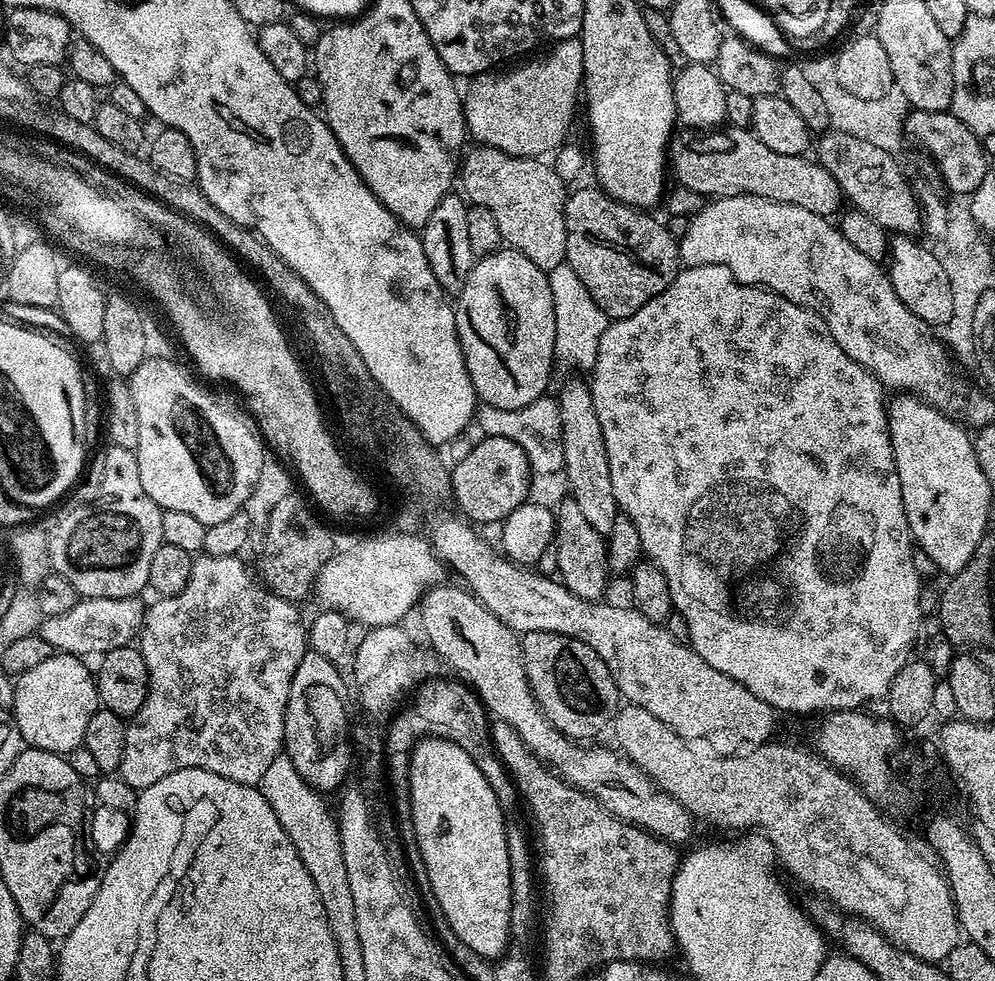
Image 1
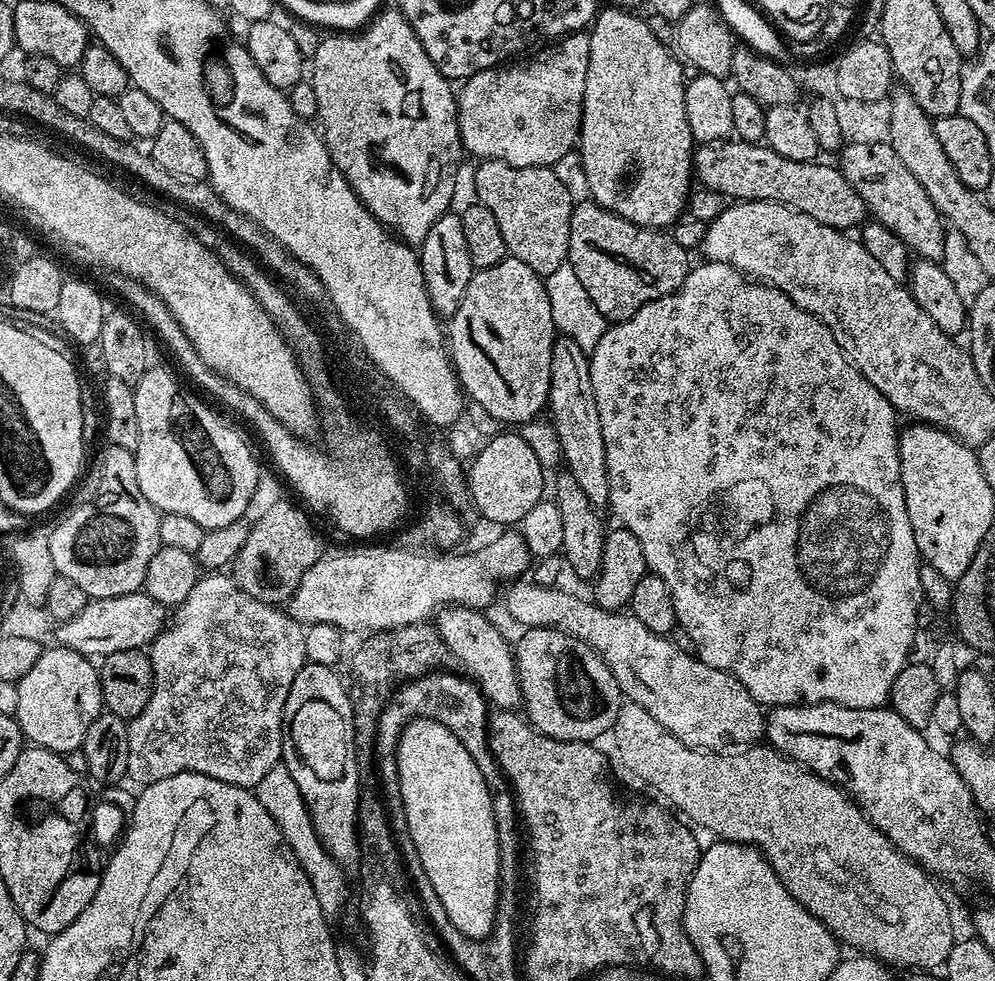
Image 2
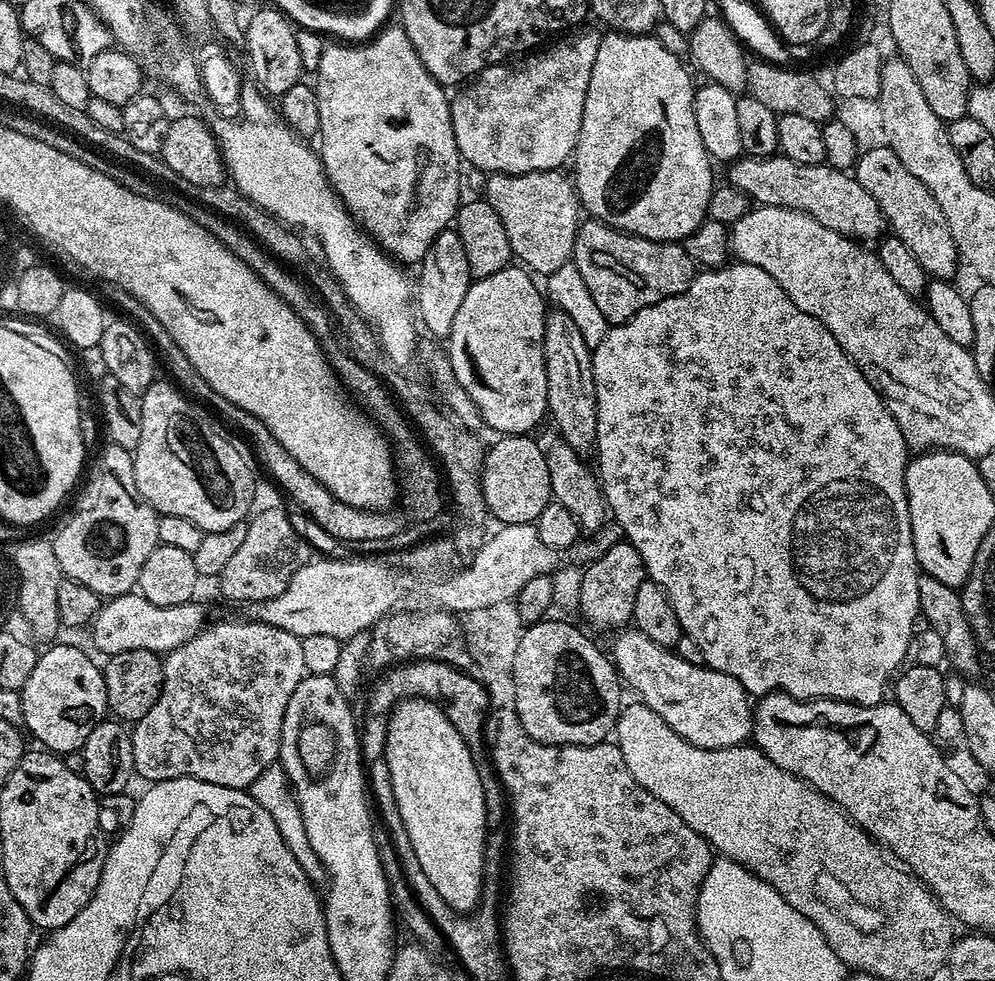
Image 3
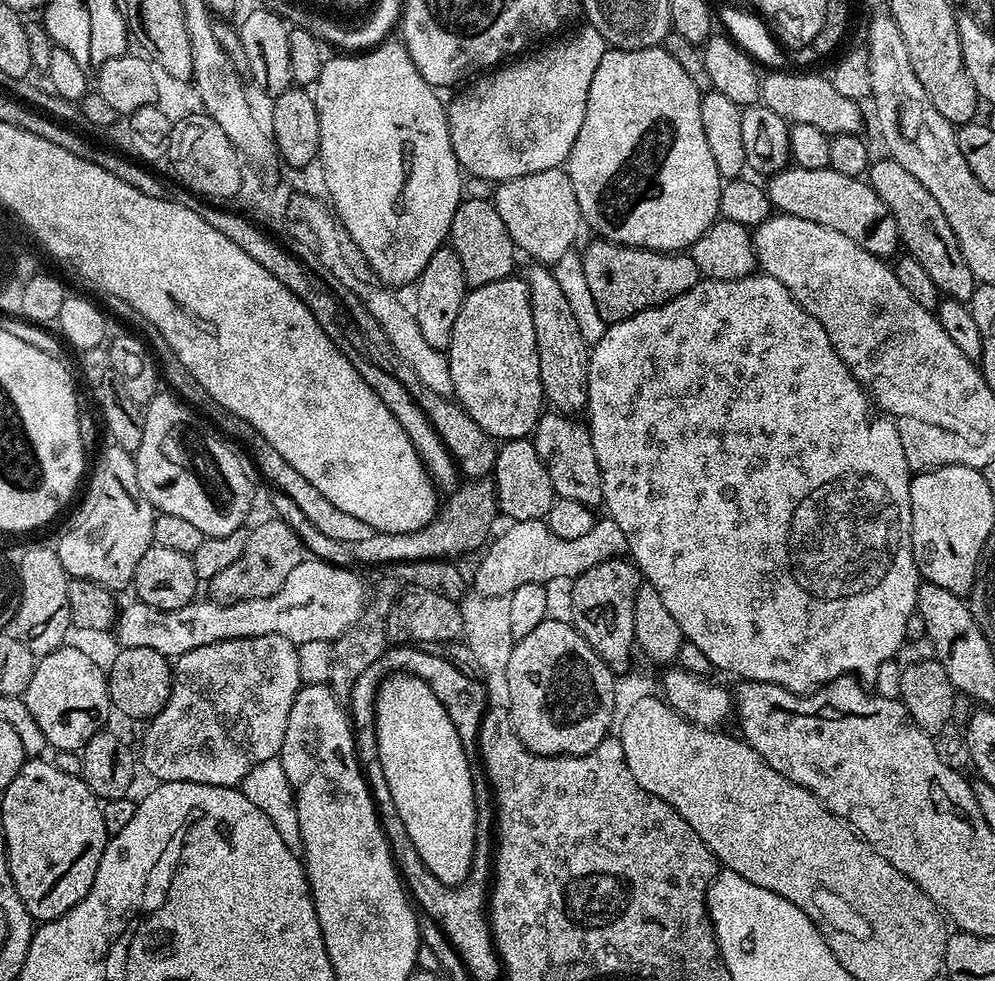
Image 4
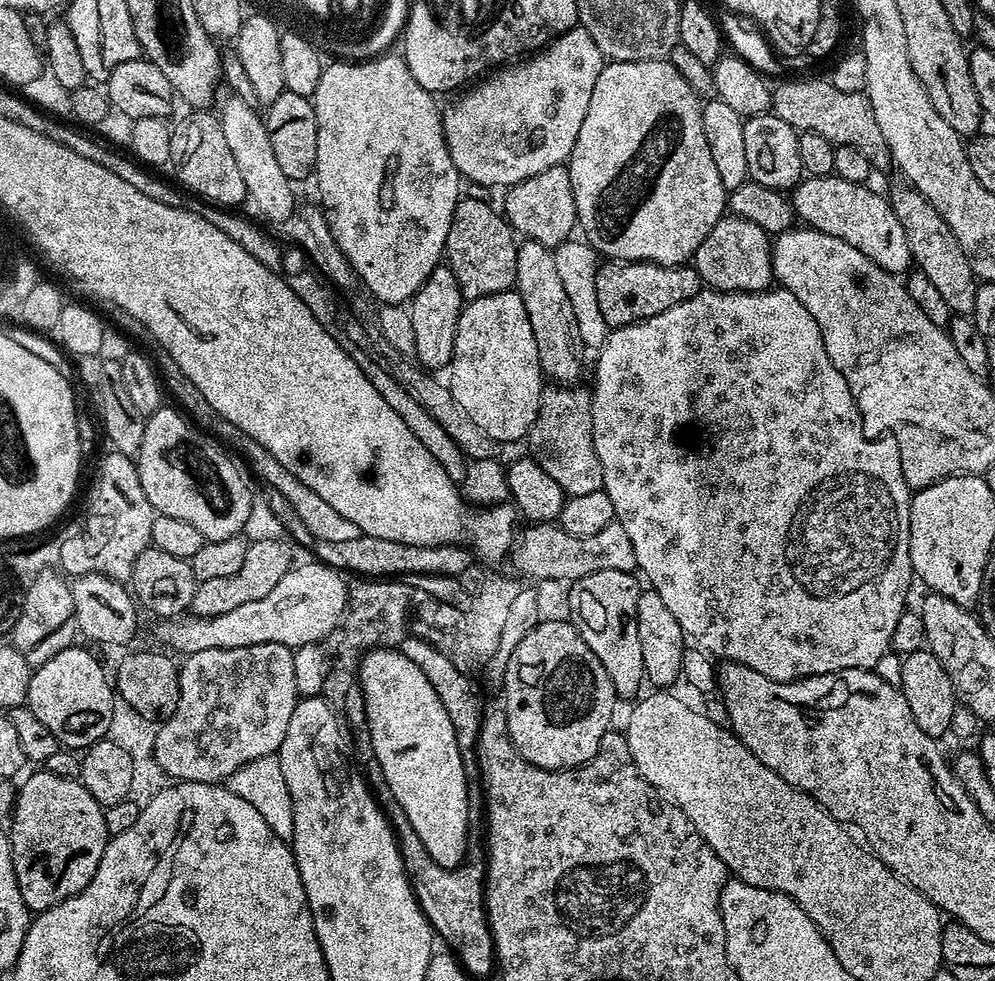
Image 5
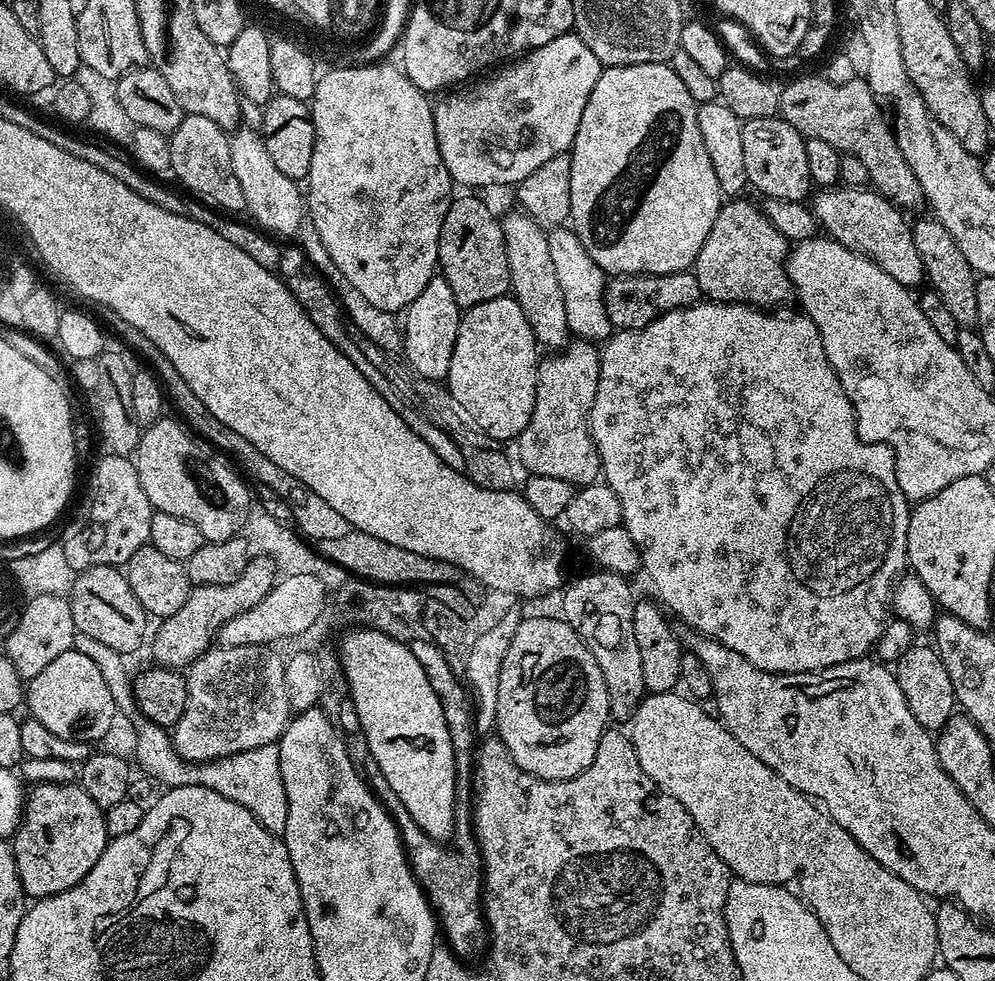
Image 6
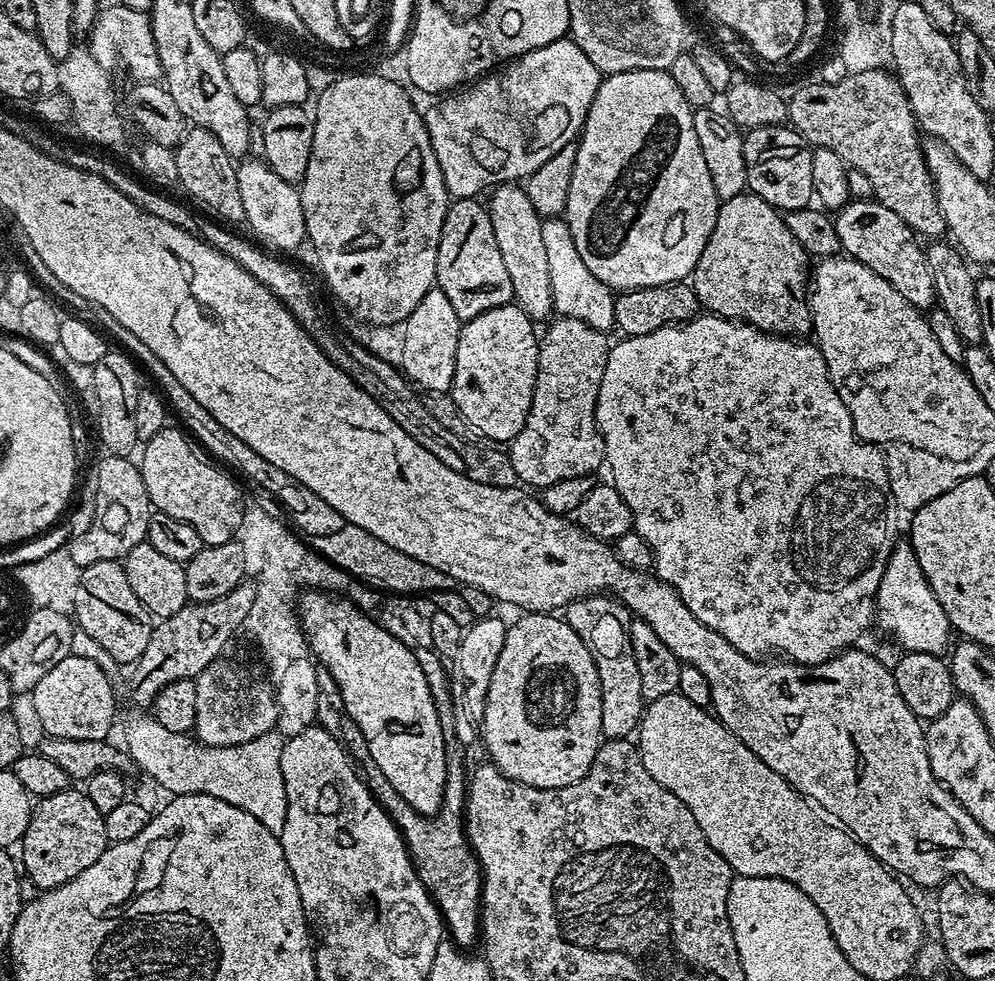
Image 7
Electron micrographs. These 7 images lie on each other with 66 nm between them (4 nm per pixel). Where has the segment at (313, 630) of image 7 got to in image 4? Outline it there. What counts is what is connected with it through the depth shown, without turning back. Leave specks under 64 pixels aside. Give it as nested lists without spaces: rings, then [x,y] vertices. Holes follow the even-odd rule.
[[[407,672],[385,675],[375,689],[374,701],[378,763],[382,766],[394,810],[398,810],[398,818],[402,818],[406,834],[410,834],[410,842],[414,842],[426,870],[430,870],[438,882],[459,886],[472,873],[475,850],[475,779],[474,768],[468,765],[469,753],[459,740],[448,710],[422,678],[409,676]]]

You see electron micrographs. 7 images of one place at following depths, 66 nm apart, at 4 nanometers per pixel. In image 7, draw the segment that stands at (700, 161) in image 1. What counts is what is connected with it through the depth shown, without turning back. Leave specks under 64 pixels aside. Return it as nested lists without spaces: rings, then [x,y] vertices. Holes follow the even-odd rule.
[[[875,198],[849,199],[835,213],[834,219],[841,249],[851,259],[870,266],[874,274],[886,278],[886,282],[890,282],[890,286],[894,286],[894,290],[898,290],[898,294],[902,294],[902,298],[906,298],[906,302],[915,308],[928,310],[937,303],[934,274],[930,274],[925,249],[916,233],[906,226],[906,222],[902,222],[902,218],[898,218],[898,214],[894,214],[894,210],[886,210],[886,206],[882,206]]]

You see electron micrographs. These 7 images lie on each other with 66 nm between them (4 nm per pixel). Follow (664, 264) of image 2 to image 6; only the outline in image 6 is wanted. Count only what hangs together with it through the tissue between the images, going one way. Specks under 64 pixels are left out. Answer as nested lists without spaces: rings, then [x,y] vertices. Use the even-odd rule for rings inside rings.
[[[695,271],[675,272],[665,276],[622,276],[607,281],[604,289],[606,314],[613,329],[629,332],[650,326],[659,316],[679,308],[701,303],[702,293]]]

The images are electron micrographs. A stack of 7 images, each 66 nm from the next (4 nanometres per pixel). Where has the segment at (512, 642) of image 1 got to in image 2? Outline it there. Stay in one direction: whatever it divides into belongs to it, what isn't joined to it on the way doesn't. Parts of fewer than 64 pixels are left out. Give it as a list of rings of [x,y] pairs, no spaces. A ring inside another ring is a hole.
[[[445,606],[435,613],[434,627],[440,631],[440,637],[450,646],[450,650],[456,655],[461,665],[469,668],[467,671],[478,681],[480,690],[489,705],[500,710],[512,710],[521,703],[520,680],[516,677],[516,658],[513,645],[484,617],[483,611],[474,608],[462,608],[459,606]]]

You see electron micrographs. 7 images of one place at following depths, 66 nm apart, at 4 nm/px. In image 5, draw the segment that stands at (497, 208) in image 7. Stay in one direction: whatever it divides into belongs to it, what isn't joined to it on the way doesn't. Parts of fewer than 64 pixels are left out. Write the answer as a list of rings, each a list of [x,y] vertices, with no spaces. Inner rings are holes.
[[[524,240],[516,250],[516,283],[515,291],[520,293],[526,306],[526,314],[530,317],[530,330],[534,330],[534,343],[538,346],[540,371],[549,381],[564,386],[576,382],[580,376],[580,355],[586,352],[584,343],[578,334],[578,322],[574,319],[574,310],[570,306],[570,298],[562,286],[558,269],[552,257],[553,249],[546,248],[533,240]]]

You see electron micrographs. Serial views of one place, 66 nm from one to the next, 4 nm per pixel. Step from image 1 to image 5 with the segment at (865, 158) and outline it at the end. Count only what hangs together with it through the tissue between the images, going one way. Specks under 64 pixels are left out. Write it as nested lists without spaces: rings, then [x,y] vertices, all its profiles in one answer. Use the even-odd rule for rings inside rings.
[[[903,186],[890,192],[892,209],[898,214],[898,222],[902,222],[902,230],[906,230],[906,242],[910,242],[910,254],[915,267],[930,278],[931,284],[937,288],[946,306],[958,316],[972,316],[974,313],[974,298],[978,281],[962,246],[958,246],[958,238],[946,226],[942,214],[934,210],[934,206],[918,189]]]

